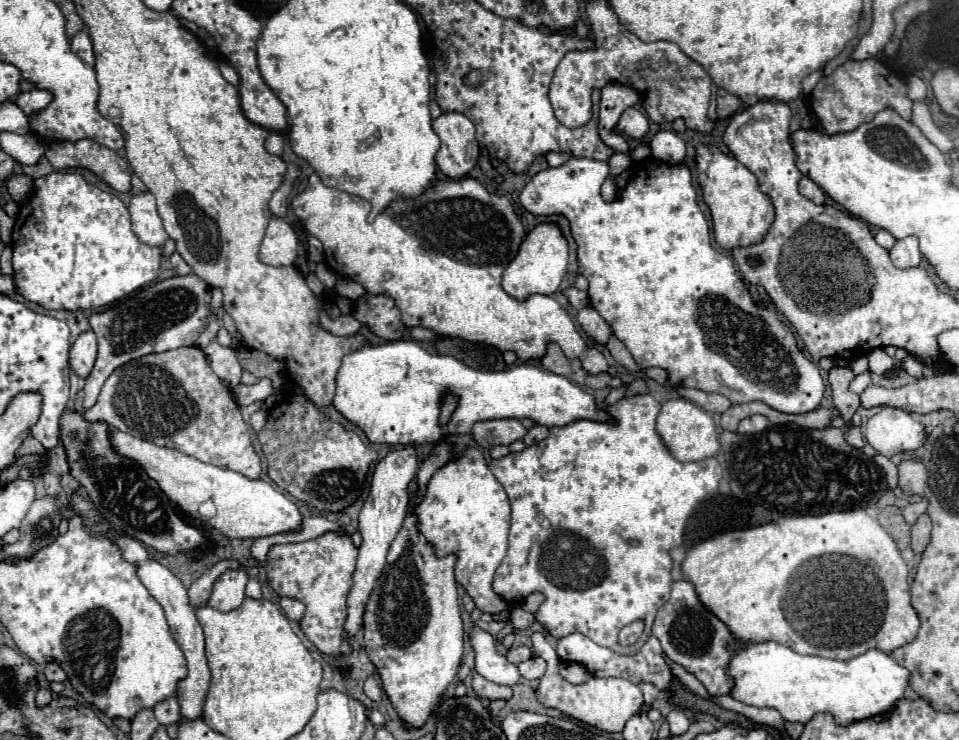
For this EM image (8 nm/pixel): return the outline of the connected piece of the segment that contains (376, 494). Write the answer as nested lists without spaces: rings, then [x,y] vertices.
[[[396,448],[392,450],[374,470],[370,496],[366,498],[366,504],[358,516],[358,532],[362,534],[362,544],[358,548],[358,560],[356,570],[352,574],[352,588],[348,592],[348,610],[346,610],[346,622],[344,630],[352,638],[362,628],[362,616],[366,610],[366,602],[372,594],[372,588],[376,586],[376,580],[380,578],[384,566],[386,566],[386,554],[390,550],[390,544],[398,530],[402,528],[406,506],[408,506],[408,494],[406,488],[410,480],[416,476],[416,450],[414,448]]]

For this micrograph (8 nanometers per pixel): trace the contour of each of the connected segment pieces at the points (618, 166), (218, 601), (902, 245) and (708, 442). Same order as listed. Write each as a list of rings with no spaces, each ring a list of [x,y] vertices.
[[[616,152],[612,158],[610,158],[610,166],[612,166],[612,172],[614,174],[620,174],[624,168],[628,168],[628,164],[632,162],[632,158],[628,154],[622,154],[622,152]]]
[[[228,570],[216,582],[210,596],[210,606],[228,612],[242,604],[244,600],[244,586],[248,582],[248,574],[244,570]]]
[[[908,236],[902,240],[896,240],[896,244],[890,248],[890,260],[896,268],[912,268],[918,266],[922,260],[918,240]]]
[[[674,398],[674,400],[668,400],[662,404],[660,416],[656,422],[656,430],[660,432],[662,440],[668,444],[668,448],[676,456],[676,460],[684,460],[684,462],[704,460],[704,458],[716,456],[716,452],[720,450],[716,424],[714,424],[712,416],[706,410],[702,410],[700,406],[696,406],[684,398]]]

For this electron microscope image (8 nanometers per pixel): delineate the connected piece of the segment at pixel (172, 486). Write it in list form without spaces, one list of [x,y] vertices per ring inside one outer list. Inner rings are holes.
[[[112,430],[112,446],[116,448],[116,452],[120,452],[120,456],[136,460],[148,472],[148,476],[152,476],[160,484],[162,492],[172,502],[176,502],[188,516],[200,520],[206,526],[216,528],[228,538],[254,540],[280,532],[302,530],[304,516],[298,506],[264,480],[248,480],[238,472],[204,464],[192,456],[148,444],[146,440],[140,440],[120,430]]]

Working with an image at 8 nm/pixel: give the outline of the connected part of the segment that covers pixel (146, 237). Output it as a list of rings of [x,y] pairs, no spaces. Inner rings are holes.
[[[150,192],[132,196],[132,202],[128,206],[132,216],[132,230],[140,238],[140,242],[148,246],[164,246],[168,240],[168,234],[162,226],[162,220],[156,210],[156,200]]]

